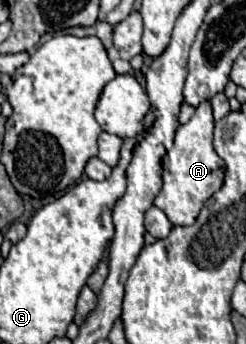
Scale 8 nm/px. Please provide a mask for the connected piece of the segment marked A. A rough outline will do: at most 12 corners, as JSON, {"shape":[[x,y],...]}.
{"shape":[[211,104],[177,128],[155,206],[193,224],[221,188]]}

